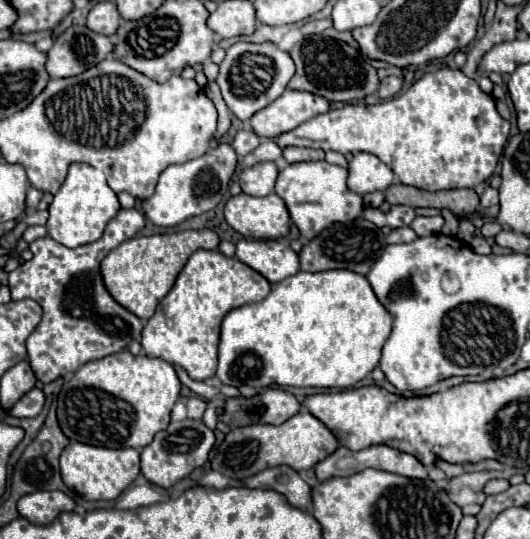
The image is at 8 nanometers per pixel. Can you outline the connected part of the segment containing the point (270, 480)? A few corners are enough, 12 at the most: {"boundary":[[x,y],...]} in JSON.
{"boundary":[[291,467],[265,469],[245,487],[277,491],[311,511],[309,485]]}

